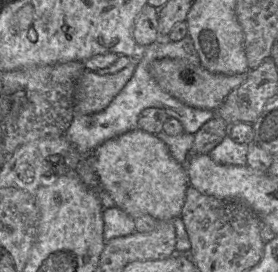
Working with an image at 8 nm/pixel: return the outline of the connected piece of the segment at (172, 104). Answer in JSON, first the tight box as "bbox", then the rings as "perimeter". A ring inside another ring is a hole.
{"bbox":[64,38,216,155],"perimeter":[[[185,38],[181,43],[172,44],[169,47],[141,48],[139,50],[139,63],[132,78],[111,101],[108,107],[103,111],[90,115],[75,114],[64,135],[81,155],[88,155],[103,142],[137,129],[141,112],[150,107],[164,109],[169,117],[176,118],[181,122],[185,132],[194,135],[203,124],[216,116],[215,110],[191,107],[160,88],[151,76],[149,67],[153,61],[162,58],[179,58],[185,59],[190,63],[200,64],[198,53],[193,50],[192,42],[189,38]]]}

